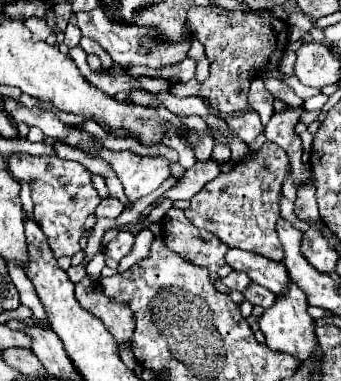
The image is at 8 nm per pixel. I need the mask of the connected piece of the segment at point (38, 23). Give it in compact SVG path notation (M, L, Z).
M29 18L29 20L25 20L25 26L31 30L31 34L33 34L33 42L47 40L47 36L51 34L51 28L49 28L47 22L41 20L41 18Z

